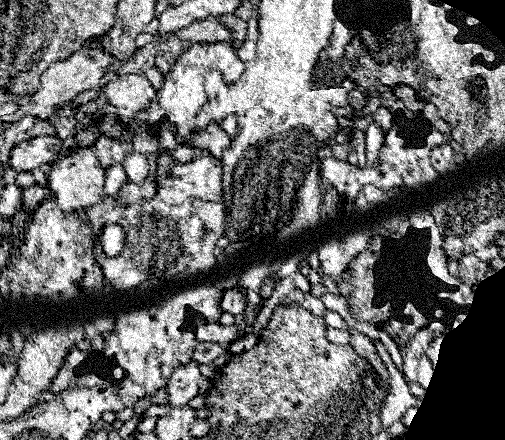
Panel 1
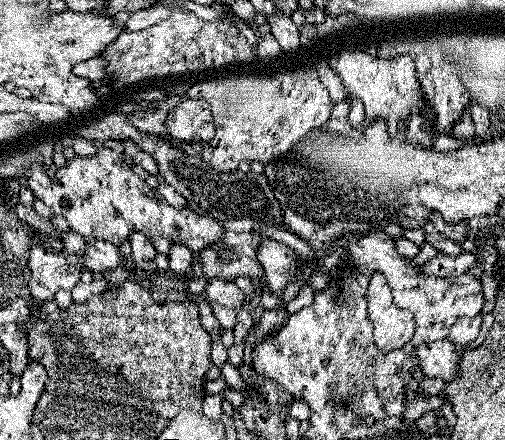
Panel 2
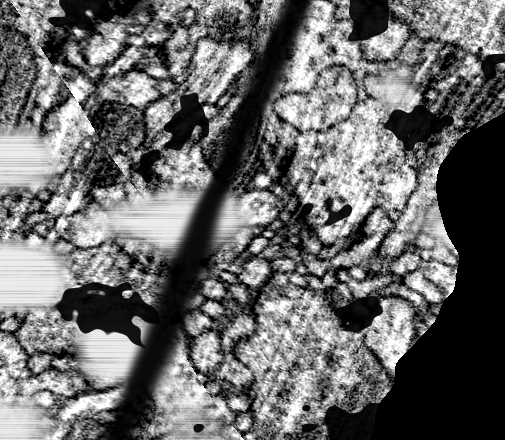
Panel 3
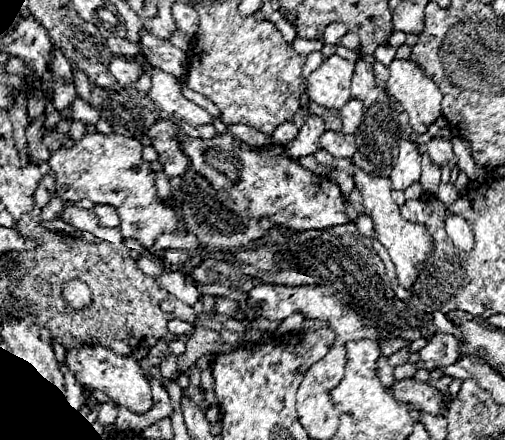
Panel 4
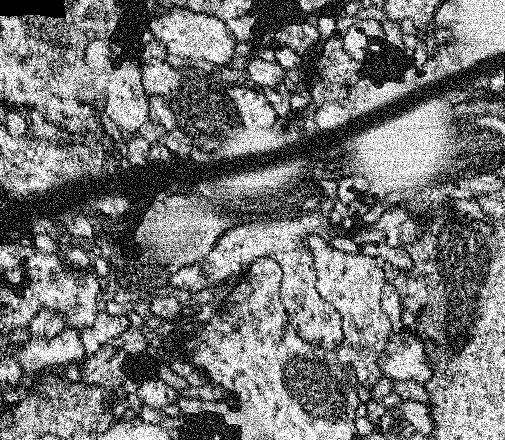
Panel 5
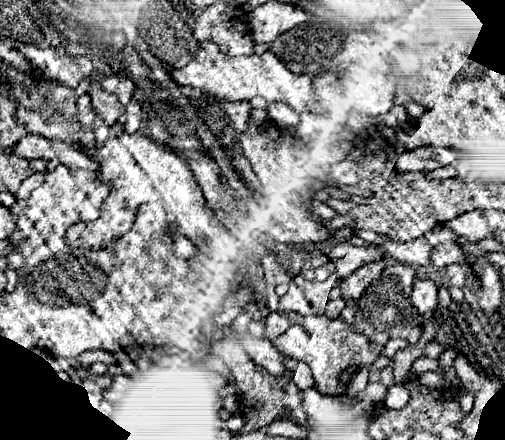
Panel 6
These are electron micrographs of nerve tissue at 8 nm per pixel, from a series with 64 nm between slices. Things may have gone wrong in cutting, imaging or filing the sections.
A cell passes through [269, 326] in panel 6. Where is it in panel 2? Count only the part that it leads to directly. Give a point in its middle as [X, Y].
[181, 260]

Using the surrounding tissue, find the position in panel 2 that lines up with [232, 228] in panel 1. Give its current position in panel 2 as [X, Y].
[270, 165]

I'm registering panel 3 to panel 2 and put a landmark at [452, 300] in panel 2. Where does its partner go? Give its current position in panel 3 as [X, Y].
[316, 24]

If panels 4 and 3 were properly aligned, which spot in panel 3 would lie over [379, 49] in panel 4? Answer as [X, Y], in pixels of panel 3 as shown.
[32, 196]

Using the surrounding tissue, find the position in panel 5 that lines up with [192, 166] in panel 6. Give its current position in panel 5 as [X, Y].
[245, 218]

